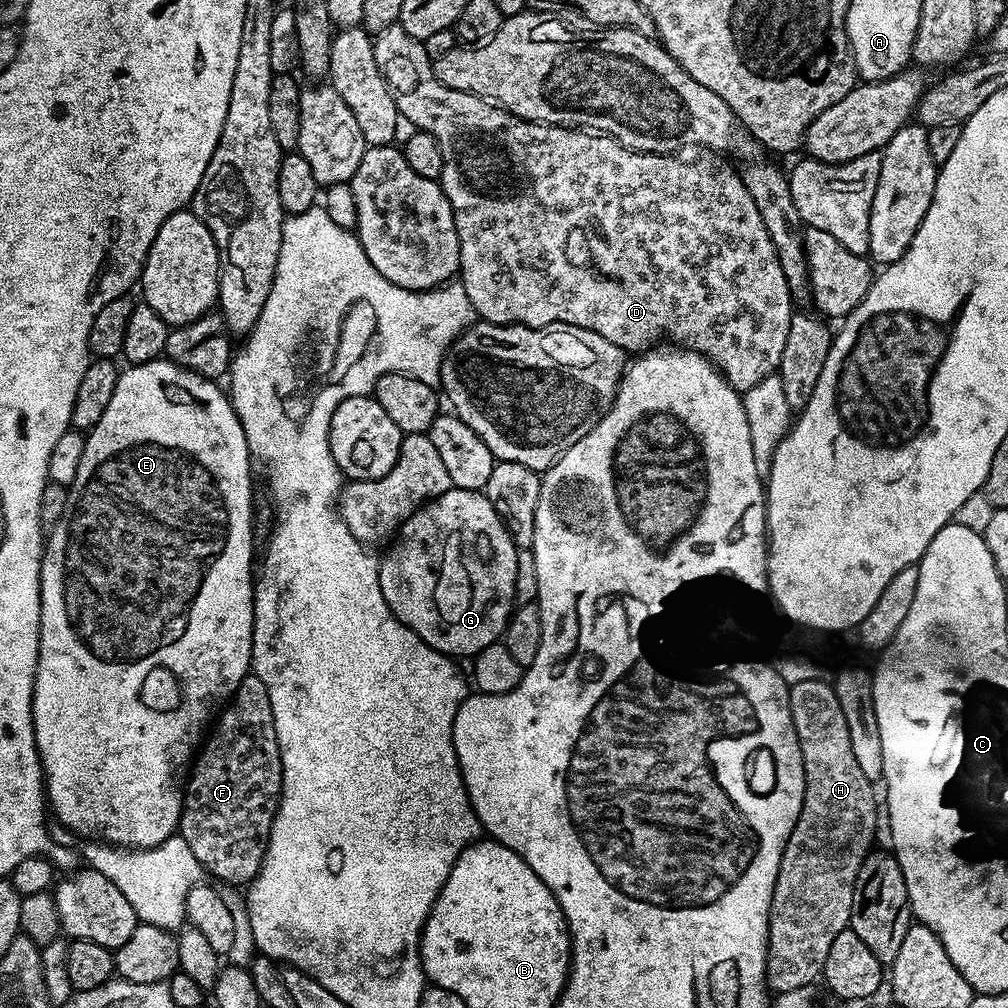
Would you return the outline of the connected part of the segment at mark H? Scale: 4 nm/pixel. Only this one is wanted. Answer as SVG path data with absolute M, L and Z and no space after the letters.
M827 679L798 682L788 689L788 709L802 750L804 801L798 822L784 847L774 882L774 898L768 911L766 983L776 994L815 985L821 979L830 945L844 928L849 927L858 870L873 851L872 839L876 836L876 792L872 789L875 787L873 781L862 774L854 758L850 726L846 726L835 687Z

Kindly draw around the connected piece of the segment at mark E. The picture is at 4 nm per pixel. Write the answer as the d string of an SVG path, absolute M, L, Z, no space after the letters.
M167 358L151 360L145 364L133 364L125 367L119 373L117 385L114 389L110 404L106 406L102 418L87 433L85 449L82 451L81 461L78 462L77 474L68 488L68 501L64 516L57 522L51 533L46 536L44 555L40 561L40 657L36 667L36 685L32 695L32 725L36 735L36 749L40 755L40 767L44 769L44 787L46 800L50 805L50 812L60 819L59 823L77 837L96 838L101 832L103 839L113 846L126 849L153 848L166 838L177 835L180 827L180 811L184 805L184 785L186 773L194 760L194 753L201 747L202 737L205 735L204 723L211 721L212 707L216 700L231 701L236 695L236 688L244 676L249 675L252 666L252 601L254 599L254 564L252 568L252 464L254 457L248 451L246 434L242 430L242 422L232 408L229 393L220 389L221 385L215 380L207 380L182 366L172 363Z

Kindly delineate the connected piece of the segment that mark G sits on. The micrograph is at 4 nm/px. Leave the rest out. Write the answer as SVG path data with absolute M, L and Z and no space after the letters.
M451 488L446 490L438 498L428 501L423 508L417 508L416 512L402 525L394 539L387 545L388 553L380 560L380 585L382 594L390 606L390 610L403 622L414 634L418 634L434 650L453 658L462 655L475 657L486 646L497 643L503 637L505 628L513 616L514 601L516 598L516 575L518 574L518 549L512 541L512 535L508 533L508 527L504 525L504 519L498 514L488 497L483 491L475 492L465 488Z

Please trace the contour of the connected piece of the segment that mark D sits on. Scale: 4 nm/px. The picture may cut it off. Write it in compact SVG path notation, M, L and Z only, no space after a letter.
M398 22L378 33L372 49L378 70L388 83L396 103L397 113L416 124L412 126L419 131L434 134L440 143L444 165L438 183L452 207L460 243L458 280L464 285L466 298L470 298L473 313L481 321L489 324L525 324L527 328L550 328L557 324L578 326L602 334L606 342L614 342L614 346L623 348L628 354L640 354L668 341L705 356L720 369L730 386L741 394L750 390L750 386L758 386L762 378L773 375L779 369L782 350L786 347L786 334L790 334L794 301L788 289L786 274L782 274L776 247L766 230L766 222L762 222L762 214L758 214L758 206L754 206L750 190L746 190L733 169L731 172L728 168L712 169L704 164L687 164L684 160L676 160L680 158L672 154L636 152L632 148L625 148L612 136L593 134L582 128L562 128L559 124L538 124L535 120L524 120L483 96L454 90L436 79L434 61L426 54L423 43L410 38L410 34L406 34Z

